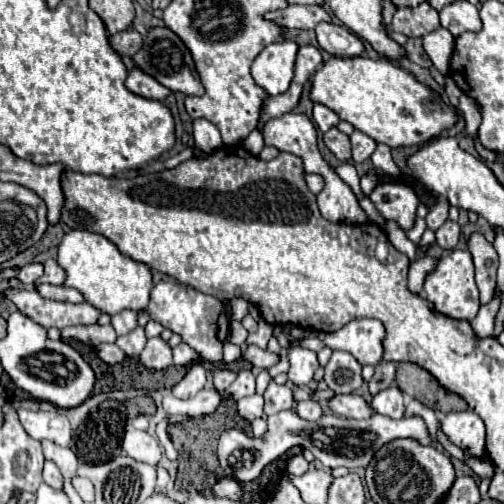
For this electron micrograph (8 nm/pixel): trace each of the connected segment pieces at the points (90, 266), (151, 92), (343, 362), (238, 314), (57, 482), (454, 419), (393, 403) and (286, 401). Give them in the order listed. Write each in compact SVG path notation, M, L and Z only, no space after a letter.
M70 230L64 234L58 246L58 264L66 272L64 286L76 288L86 302L96 306L106 314L118 314L126 308L144 310L150 300L152 290L152 272L146 264L126 258L108 238L88 232L88 230Z
M138 66L128 74L126 78L126 88L138 96L144 98L152 98L152 100L164 100L170 90L166 90L166 86L162 86L158 80L150 78L150 74L138 70Z
M334 350L330 362L326 364L326 374L324 374L326 384L330 390L336 394L352 394L362 386L362 366L360 362L342 350Z
M234 298L228 302L228 314L232 320L242 320L248 314L248 302L242 298Z
M54 462L44 464L44 482L48 486L52 486L54 490L64 490L64 478L62 478L62 474Z
M472 410L448 412L442 420L444 434L460 446L466 456L480 456L486 450L486 432L484 422Z
M394 384L382 392L378 392L374 398L372 398L372 408L374 412L378 414L384 414L384 416L390 416L390 418L402 418L404 416L404 394L402 390Z
M272 380L264 392L264 412L270 416L270 414L282 412L282 410L290 410L292 406L294 406L292 390L288 386L280 386Z

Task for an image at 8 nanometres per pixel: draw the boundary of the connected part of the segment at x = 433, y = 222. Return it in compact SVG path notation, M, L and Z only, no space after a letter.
M440 200L426 216L426 224L428 228L432 230L438 230L446 220L448 220L448 210L450 210L450 204L446 200Z

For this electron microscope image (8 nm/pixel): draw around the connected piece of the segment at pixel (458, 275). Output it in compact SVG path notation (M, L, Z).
M452 250L450 254L442 256L436 264L436 268L426 276L424 282L426 300L434 304L434 308L454 320L472 320L478 314L480 302L478 302L478 288L474 282L474 264L470 252L464 250Z

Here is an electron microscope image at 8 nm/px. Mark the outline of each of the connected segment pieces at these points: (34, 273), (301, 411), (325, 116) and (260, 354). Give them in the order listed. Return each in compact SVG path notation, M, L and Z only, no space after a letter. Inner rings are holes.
M30 262L30 264L26 264L26 266L18 272L16 278L18 278L22 284L34 284L34 280L38 280L38 278L42 276L42 272L44 272L42 264Z
M304 400L304 402L298 402L296 414L300 418L306 418L306 420L318 420L324 412L322 412L322 406L316 400Z
M314 104L314 122L316 122L316 126L318 126L322 132L326 132L326 130L330 130L332 126L336 126L336 124L340 122L340 118L338 118L338 114L332 112L328 106L324 106L324 104Z
M248 346L248 350L244 352L244 360L252 362L252 366L256 366L256 368L270 368L270 366L278 364L280 354L274 354L270 350L264 350L258 346Z

